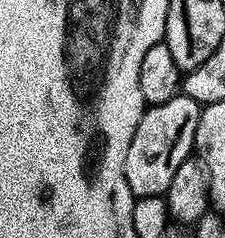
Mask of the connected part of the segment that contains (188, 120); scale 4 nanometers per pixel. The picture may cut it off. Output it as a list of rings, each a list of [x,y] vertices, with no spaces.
[[[182,93],[173,96],[172,99],[161,105],[147,107],[144,110],[141,121],[133,133],[133,141],[129,141],[129,153],[125,153],[125,181],[129,181],[132,195],[136,197],[144,195],[166,196],[170,182],[176,176],[177,169],[180,169],[183,162],[190,160],[195,151],[195,134],[197,133],[200,110],[200,103]]]

